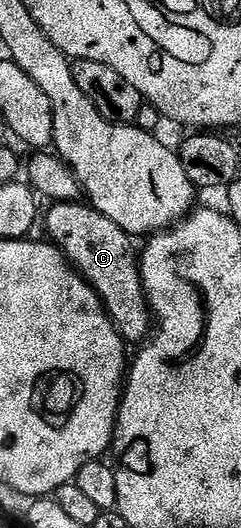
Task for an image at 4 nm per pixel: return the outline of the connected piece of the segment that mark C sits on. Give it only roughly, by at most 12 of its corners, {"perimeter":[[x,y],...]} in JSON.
{"perimeter":[[54,202],[48,242],[126,344],[150,334],[134,240],[92,205]]}

